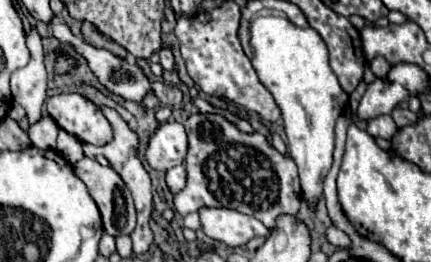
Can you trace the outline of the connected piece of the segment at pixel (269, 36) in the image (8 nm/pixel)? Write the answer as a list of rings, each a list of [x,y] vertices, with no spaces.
[[[260,16],[252,22],[250,44],[254,54],[258,52],[258,56],[252,56],[252,64],[258,70],[260,82],[270,90],[282,110],[288,150],[300,172],[302,198],[310,210],[316,210],[326,174],[332,166],[334,124],[346,108],[348,94],[340,90],[328,64],[328,50],[310,26],[298,28],[286,16]]]

